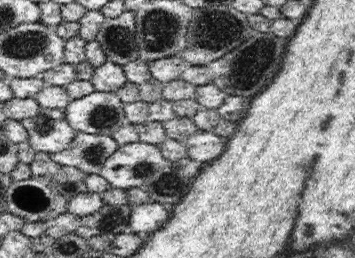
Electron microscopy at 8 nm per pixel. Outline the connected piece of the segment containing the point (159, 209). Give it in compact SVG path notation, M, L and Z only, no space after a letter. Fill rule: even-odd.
M146 202L142 204L130 205L131 212L129 215L129 231L147 236L161 228L166 221L170 212L164 209L162 204Z

